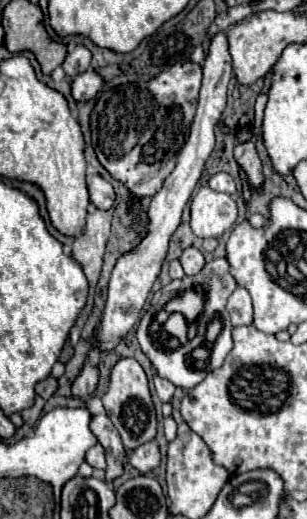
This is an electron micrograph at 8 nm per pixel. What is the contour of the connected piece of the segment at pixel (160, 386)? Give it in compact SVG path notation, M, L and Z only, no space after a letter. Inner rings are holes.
M154 374L154 386L156 386L156 394L162 402L172 400L172 394L174 394L174 388L176 388L172 382L166 382L164 378L158 378L158 374Z

